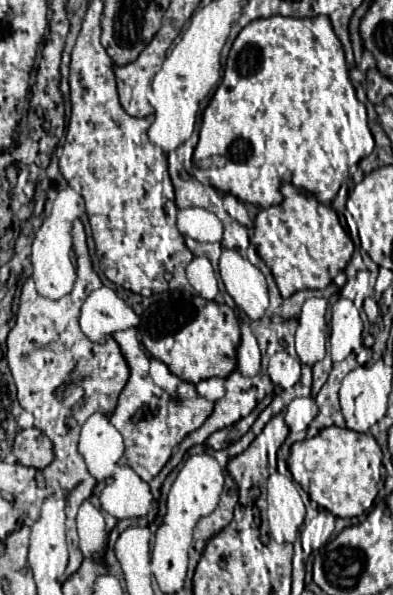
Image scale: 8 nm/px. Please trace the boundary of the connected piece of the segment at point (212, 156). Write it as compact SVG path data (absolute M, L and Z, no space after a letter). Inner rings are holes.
M271 16L253 20L235 38L227 58L227 72L203 112L193 166L201 184L231 192L259 208L281 204L279 186L283 182L313 192L321 204L329 204L347 180L349 166L369 156L373 148L375 140L367 124L367 110L355 96L343 46L333 32L329 16Z

